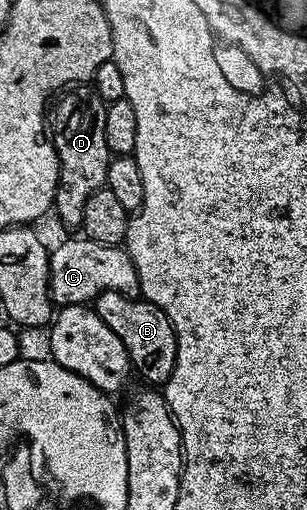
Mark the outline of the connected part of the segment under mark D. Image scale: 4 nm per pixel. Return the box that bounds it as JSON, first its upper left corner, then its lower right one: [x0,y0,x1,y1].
[50,84,110,228]

